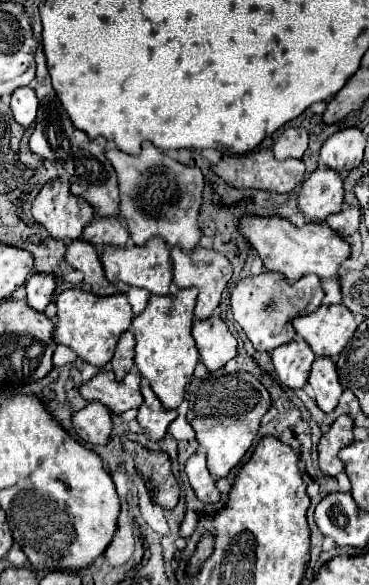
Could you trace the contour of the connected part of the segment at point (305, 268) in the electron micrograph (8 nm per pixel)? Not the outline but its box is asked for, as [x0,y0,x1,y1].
[238,217,350,283]

